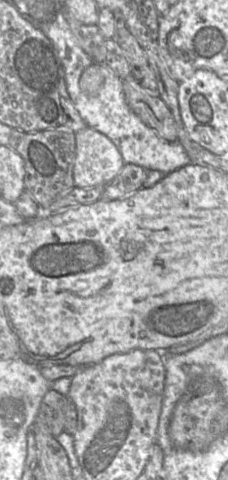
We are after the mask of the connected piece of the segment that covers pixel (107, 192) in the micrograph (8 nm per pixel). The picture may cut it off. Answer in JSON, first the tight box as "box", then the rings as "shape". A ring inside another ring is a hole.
{"box":[101,163,148,200],"shape":[[[125,163],[118,175],[104,186],[101,199],[115,200],[127,197],[143,187],[148,169]]]}

